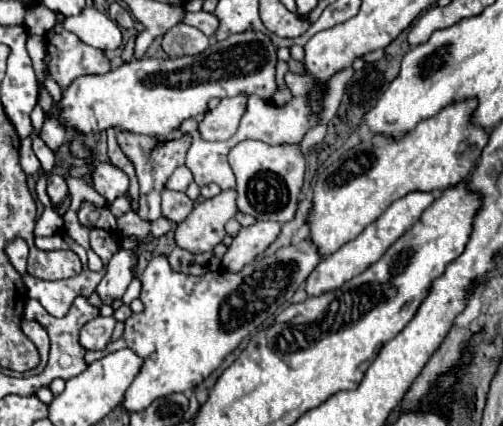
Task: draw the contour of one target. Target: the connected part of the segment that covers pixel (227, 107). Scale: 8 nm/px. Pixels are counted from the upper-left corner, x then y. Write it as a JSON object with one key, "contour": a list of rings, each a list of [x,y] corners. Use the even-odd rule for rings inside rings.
{"contour":[[[239,93],[237,97],[221,99],[221,103],[205,113],[205,119],[199,123],[201,137],[207,141],[225,141],[233,137],[237,131],[237,125],[245,113],[247,95]]]}

